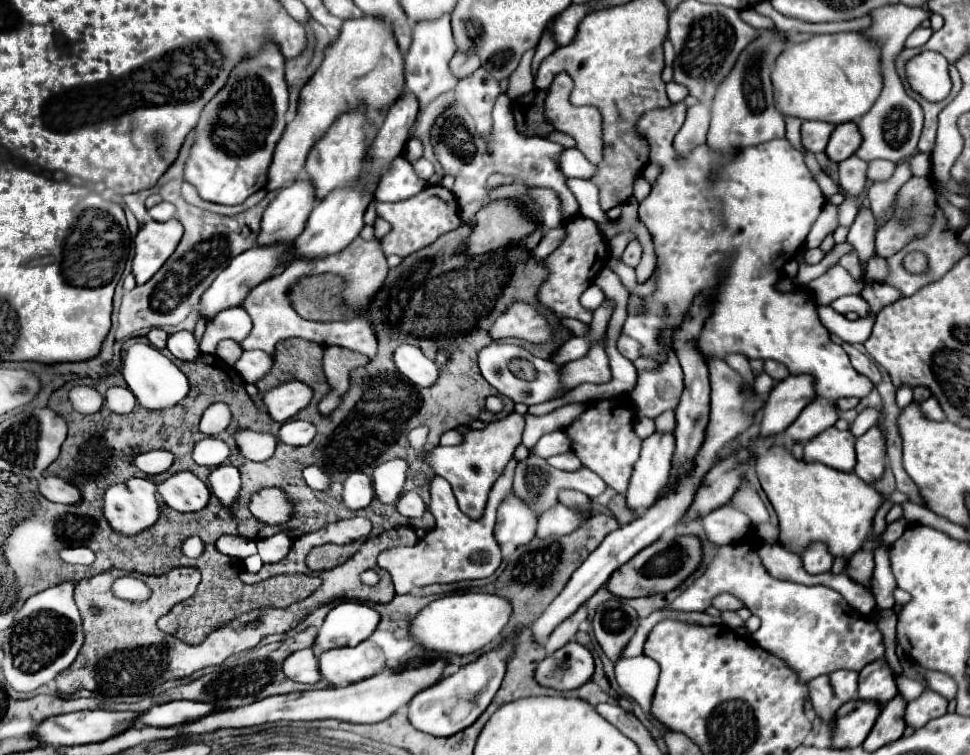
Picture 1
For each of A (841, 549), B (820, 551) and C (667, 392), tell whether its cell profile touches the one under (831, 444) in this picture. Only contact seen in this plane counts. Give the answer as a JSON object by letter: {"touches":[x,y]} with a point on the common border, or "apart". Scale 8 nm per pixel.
{"A":{"touches":[827,465]},"B":"apart","C":"apart"}

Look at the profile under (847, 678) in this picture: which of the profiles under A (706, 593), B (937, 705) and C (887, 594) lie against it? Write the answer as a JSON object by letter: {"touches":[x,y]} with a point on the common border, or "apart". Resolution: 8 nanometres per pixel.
{"A":{"touches":[843,668]},"B":"apart","C":"apart"}

